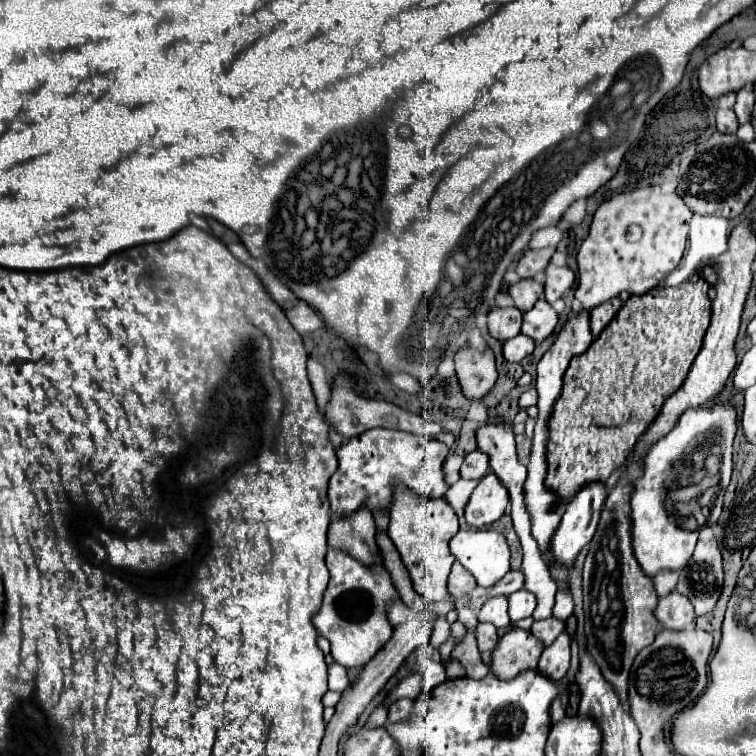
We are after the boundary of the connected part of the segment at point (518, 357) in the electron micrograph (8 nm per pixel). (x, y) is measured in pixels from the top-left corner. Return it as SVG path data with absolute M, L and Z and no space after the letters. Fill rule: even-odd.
M518 335L518 337L508 339L504 343L504 357L510 363L520 363L532 351L534 351L534 341L530 337L526 337L526 335Z

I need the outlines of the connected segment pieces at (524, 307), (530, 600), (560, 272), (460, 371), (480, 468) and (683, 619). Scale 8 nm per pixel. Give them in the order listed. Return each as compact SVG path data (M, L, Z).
M522 279L510 285L510 297L520 311L530 311L538 299L544 297L544 285L536 279Z
M522 589L522 591L514 593L514 595L508 595L508 603L510 603L508 613L510 613L512 621L520 621L524 617L530 617L534 613L536 605L538 605L536 597L526 589Z
M550 263L546 269L546 301L554 303L562 299L574 287L574 273L568 267L556 267Z
M464 347L454 357L454 363L456 363L458 383L466 399L476 403L492 391L498 373L494 363L494 353L490 349L482 355L472 347Z
M472 451L464 459L460 475L464 479L482 479L486 471L488 471L488 455L484 455L482 451Z
M672 591L664 599L660 599L654 613L656 613L656 619L662 623L662 627L672 629L672 631L686 629L694 619L692 603L676 591Z

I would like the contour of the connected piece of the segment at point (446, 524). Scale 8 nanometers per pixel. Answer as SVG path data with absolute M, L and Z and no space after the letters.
M396 487L396 497L390 507L388 537L396 545L402 563L410 573L414 589L428 601L446 599L446 579L454 563L448 543L456 533L458 533L458 517L444 499L420 501L416 495L410 495L406 487Z

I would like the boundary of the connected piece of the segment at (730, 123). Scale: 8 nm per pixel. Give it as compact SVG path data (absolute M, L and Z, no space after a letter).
M718 109L716 111L716 129L720 133L736 133L738 131L738 121L734 119L732 109Z

